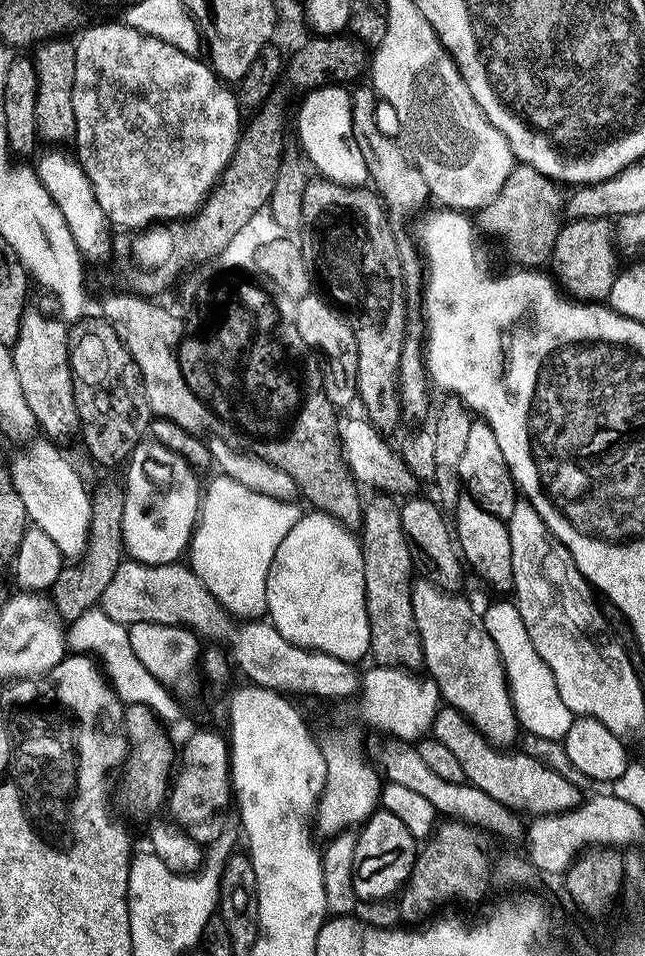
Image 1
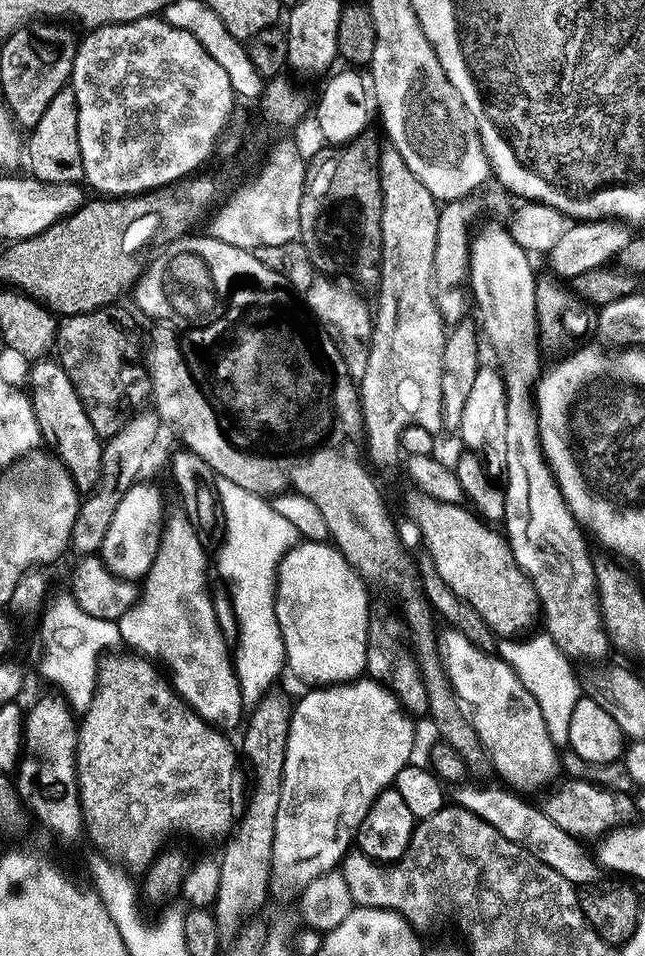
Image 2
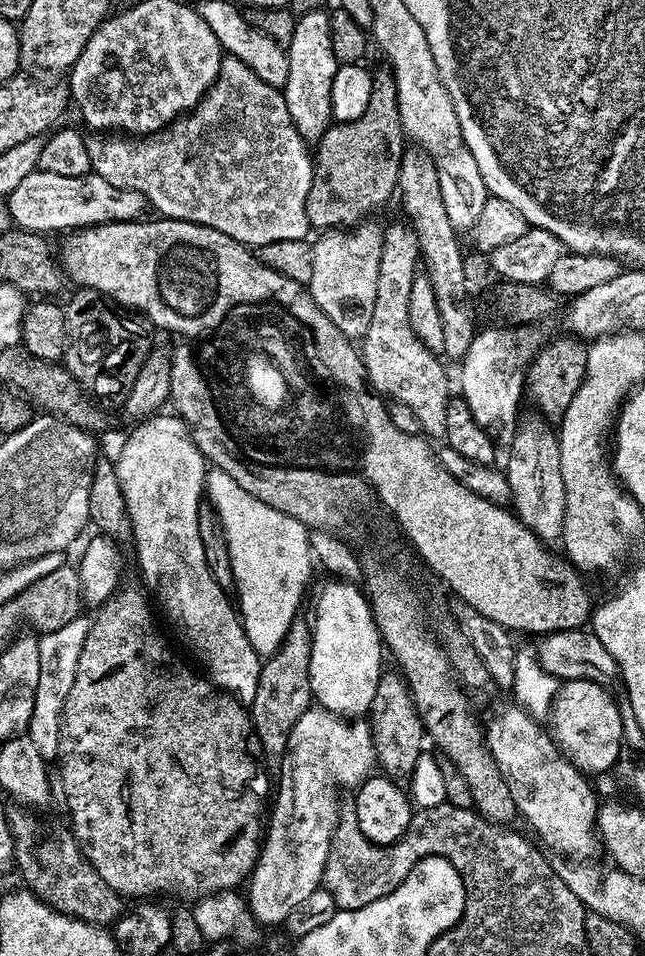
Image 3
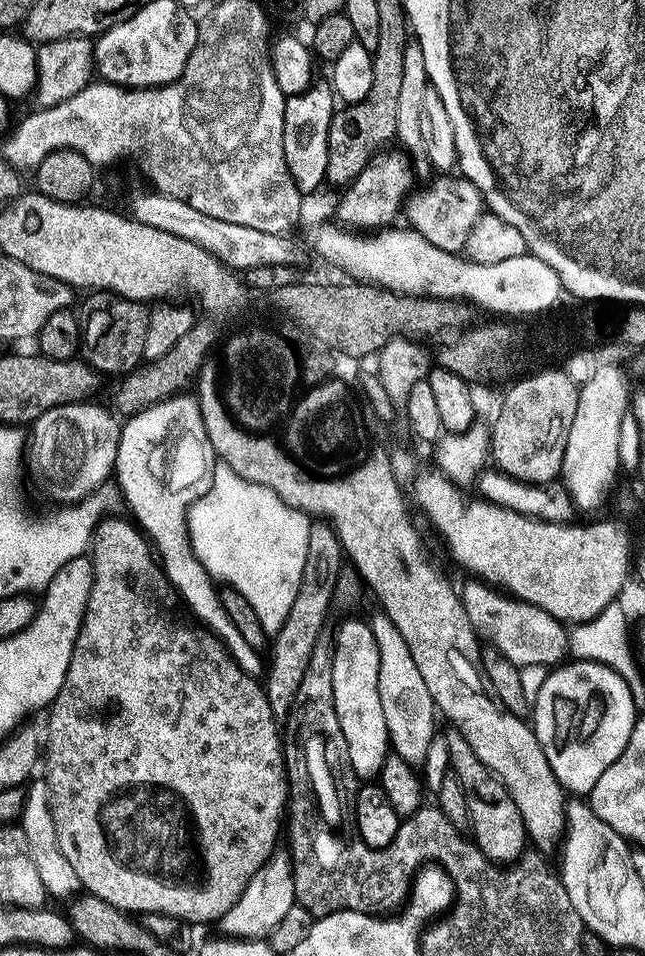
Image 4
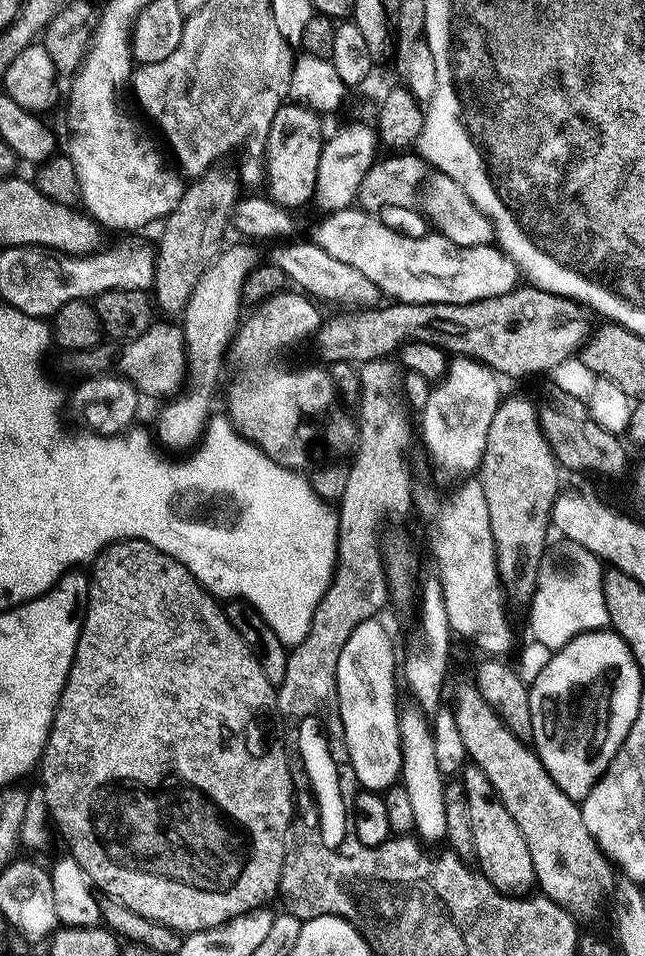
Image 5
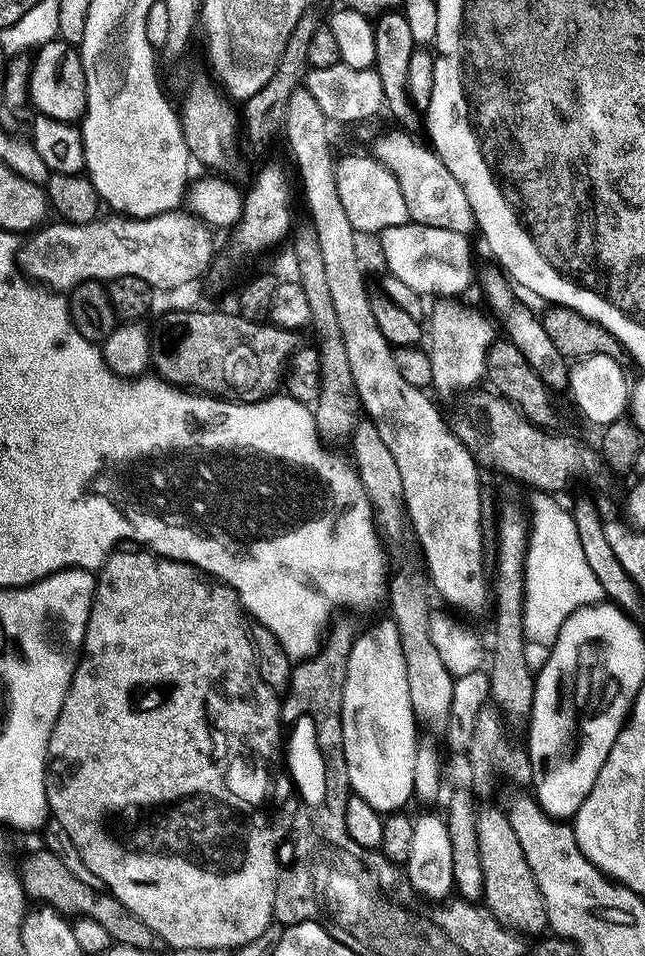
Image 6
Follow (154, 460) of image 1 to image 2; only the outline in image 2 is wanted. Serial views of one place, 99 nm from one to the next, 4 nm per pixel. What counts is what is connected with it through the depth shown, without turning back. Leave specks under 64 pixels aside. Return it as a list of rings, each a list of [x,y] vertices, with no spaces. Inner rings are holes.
[[[139,482],[130,489],[118,506],[102,549],[105,567],[118,579],[143,581],[158,558],[165,533],[164,496],[152,484]]]

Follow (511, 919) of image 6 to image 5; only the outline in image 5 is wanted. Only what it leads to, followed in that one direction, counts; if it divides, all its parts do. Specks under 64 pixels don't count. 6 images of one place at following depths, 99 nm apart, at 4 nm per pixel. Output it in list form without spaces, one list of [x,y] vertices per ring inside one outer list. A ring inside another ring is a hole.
[[[475,766],[465,767],[462,782],[466,786],[466,794],[470,802],[470,818],[474,826],[475,863],[478,870],[489,882],[507,896],[524,896],[537,887],[534,874],[534,858],[530,858],[530,846],[526,846],[526,838],[522,830],[518,830],[518,822],[510,815],[510,810],[502,802],[498,790],[494,790],[494,782],[486,778],[482,769]]]

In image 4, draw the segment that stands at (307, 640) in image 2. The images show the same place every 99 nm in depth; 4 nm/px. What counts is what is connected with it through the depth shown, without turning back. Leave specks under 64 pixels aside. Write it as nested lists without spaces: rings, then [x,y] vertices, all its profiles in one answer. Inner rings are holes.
[[[352,620],[340,628],[340,633],[334,639],[334,698],[336,699],[336,713],[342,726],[342,734],[346,738],[346,746],[350,746],[350,754],[347,760],[354,762],[354,770],[357,777],[379,777],[384,764],[390,755],[390,741],[388,739],[388,727],[386,726],[386,714],[382,714],[382,698],[378,695],[378,670],[380,659],[378,658],[378,642],[374,638],[371,627],[360,620]]]

